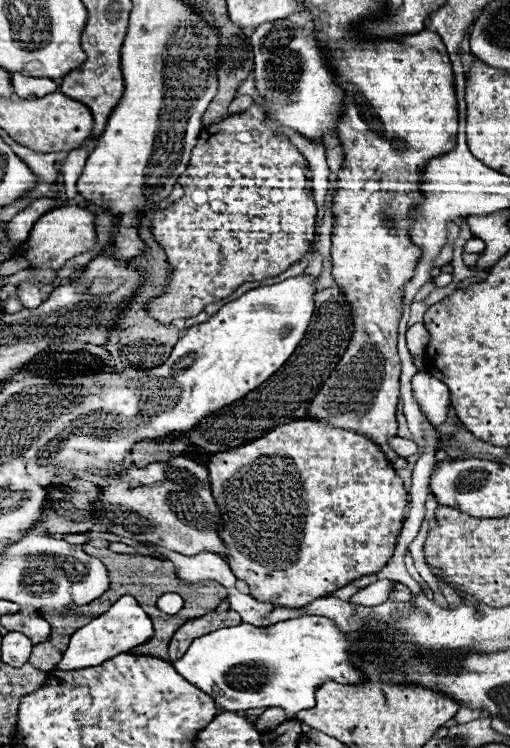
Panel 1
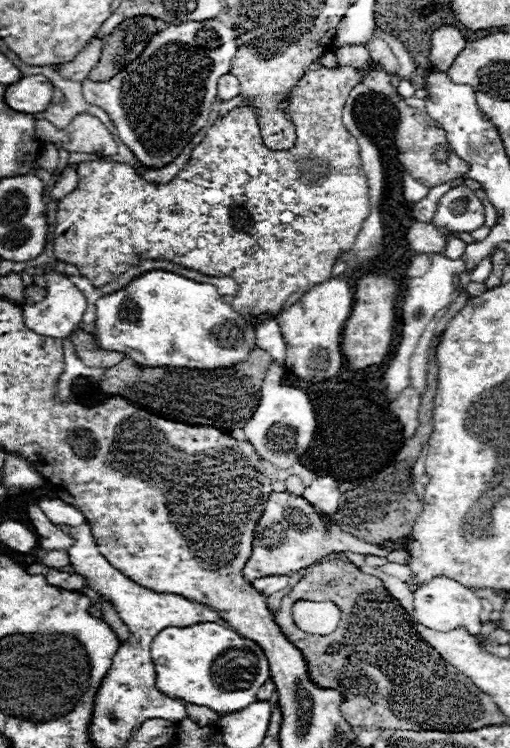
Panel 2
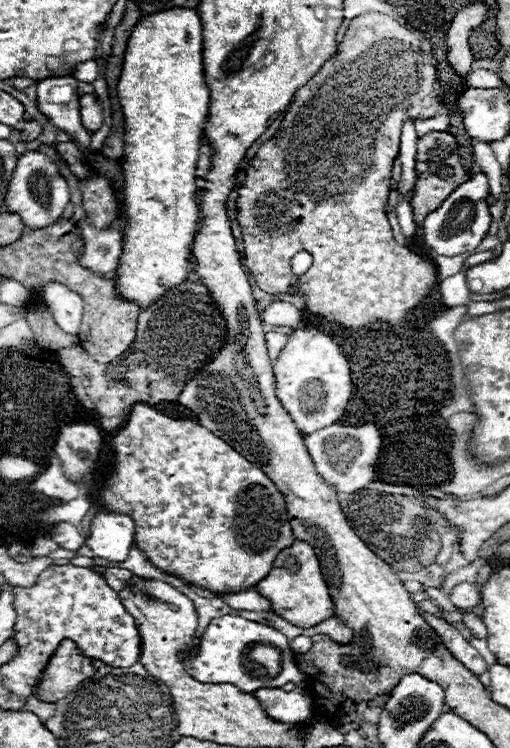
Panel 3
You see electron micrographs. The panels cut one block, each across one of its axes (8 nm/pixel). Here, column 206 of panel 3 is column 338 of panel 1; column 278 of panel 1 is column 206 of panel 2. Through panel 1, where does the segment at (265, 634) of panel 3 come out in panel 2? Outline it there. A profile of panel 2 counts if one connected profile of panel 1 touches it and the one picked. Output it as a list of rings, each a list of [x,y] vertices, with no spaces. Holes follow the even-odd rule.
[[[214,622],[162,630],[162,634],[158,634],[152,642],[152,660],[158,688],[164,694],[196,706],[206,706],[216,714],[232,714],[250,706],[256,702],[258,688],[270,678],[270,666],[264,650],[254,640]],[[238,650],[248,650],[258,662],[250,664],[246,658],[238,658]]]

